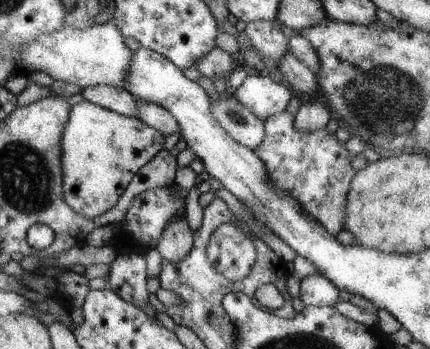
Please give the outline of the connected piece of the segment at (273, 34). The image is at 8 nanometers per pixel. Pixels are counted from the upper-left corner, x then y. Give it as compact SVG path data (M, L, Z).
M271 20L250 21L245 26L245 32L251 41L252 47L262 58L270 58L274 61L275 66L280 64L282 56L288 54L289 38L284 36L280 30L279 23Z

